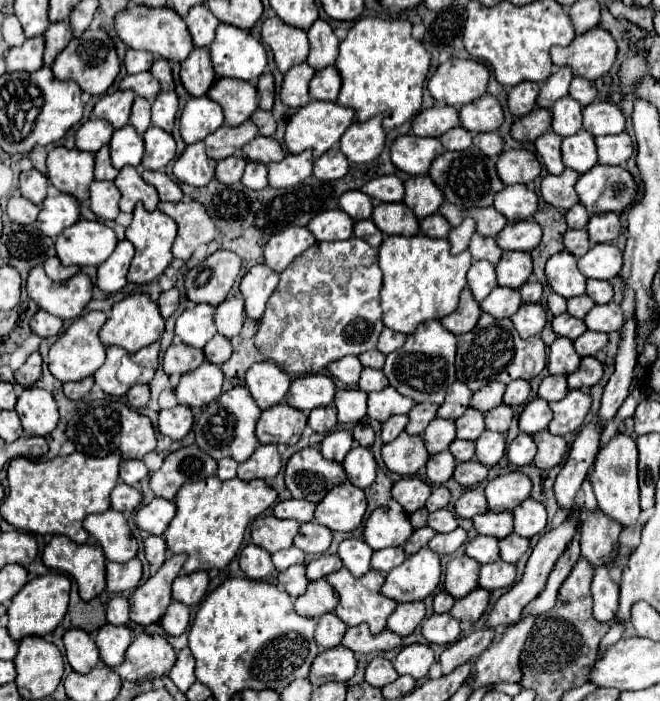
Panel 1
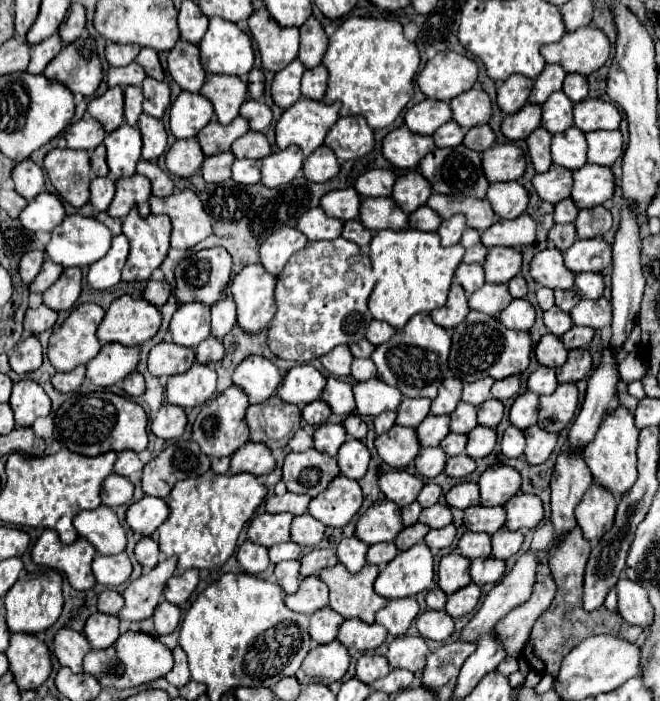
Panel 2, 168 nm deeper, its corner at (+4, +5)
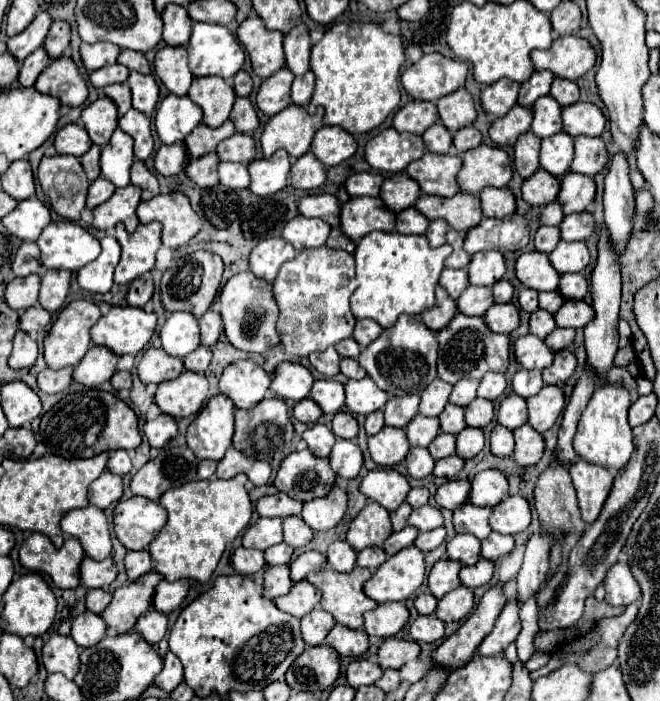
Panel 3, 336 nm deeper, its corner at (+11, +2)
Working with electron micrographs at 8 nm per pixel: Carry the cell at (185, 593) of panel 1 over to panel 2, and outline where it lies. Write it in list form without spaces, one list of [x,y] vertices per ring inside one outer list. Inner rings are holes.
[[[189,569],[183,575],[173,575],[165,587],[165,599],[173,605],[181,605],[191,597],[197,583],[199,583],[199,571],[197,569]]]

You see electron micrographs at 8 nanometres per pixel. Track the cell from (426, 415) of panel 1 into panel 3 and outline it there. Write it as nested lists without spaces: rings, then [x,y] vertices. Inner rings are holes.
[[[394,396],[384,406],[384,418],[388,426],[406,428],[406,424],[418,414],[420,396]]]

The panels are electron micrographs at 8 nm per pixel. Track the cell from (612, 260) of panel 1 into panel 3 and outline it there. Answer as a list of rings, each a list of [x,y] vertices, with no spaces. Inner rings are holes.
[[[560,242],[554,248],[554,252],[548,254],[548,258],[554,268],[562,268],[562,270],[556,270],[560,274],[582,272],[590,262],[590,252],[584,242]],[[566,268],[582,268],[582,270],[566,270]]]

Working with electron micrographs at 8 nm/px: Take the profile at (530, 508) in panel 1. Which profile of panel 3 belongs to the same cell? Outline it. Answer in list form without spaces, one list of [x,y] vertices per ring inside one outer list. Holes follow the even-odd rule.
[[[520,494],[506,496],[490,514],[490,528],[500,534],[518,534],[530,526],[530,506]]]

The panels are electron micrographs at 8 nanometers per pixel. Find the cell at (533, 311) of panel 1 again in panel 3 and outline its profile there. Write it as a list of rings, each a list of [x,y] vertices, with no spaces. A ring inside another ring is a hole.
[[[510,302],[506,304],[494,304],[486,314],[484,314],[484,322],[488,324],[488,328],[492,332],[500,332],[500,334],[510,334],[512,330],[518,328],[520,324],[520,316],[518,316],[518,308]]]

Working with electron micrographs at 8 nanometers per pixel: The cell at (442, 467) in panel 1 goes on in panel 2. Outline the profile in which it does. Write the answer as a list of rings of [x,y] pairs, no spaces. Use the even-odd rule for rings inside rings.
[[[441,447],[421,449],[419,455],[415,457],[415,467],[417,467],[417,471],[419,471],[423,477],[427,477],[427,479],[437,477],[437,475],[445,469],[445,463],[447,463],[447,455],[443,453]]]

